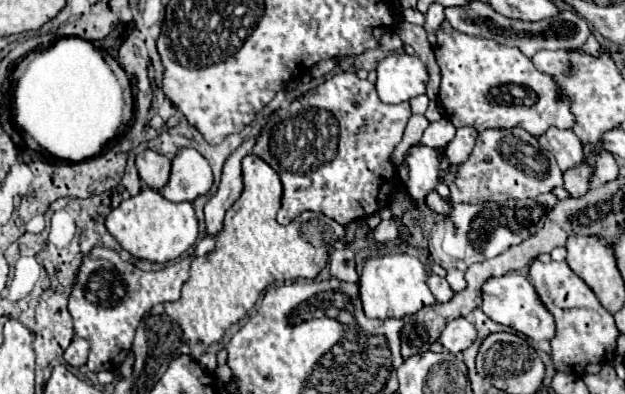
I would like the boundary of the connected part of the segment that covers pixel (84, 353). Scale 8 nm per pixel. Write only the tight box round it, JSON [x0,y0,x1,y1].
[64,338,90,366]

